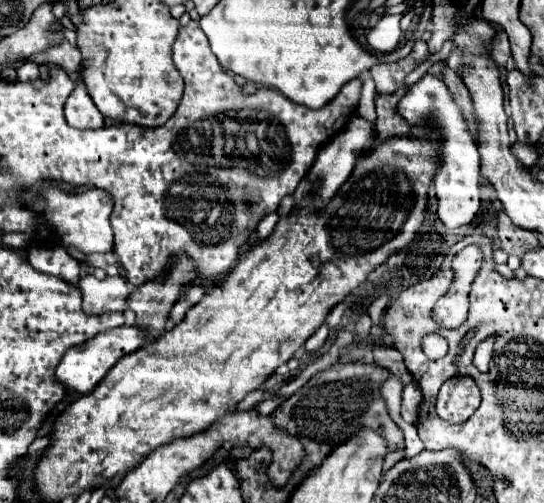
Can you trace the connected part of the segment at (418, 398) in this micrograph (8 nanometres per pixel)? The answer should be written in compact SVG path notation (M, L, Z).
M414 381L412 385L406 385L402 391L402 417L404 417L404 421L418 419L420 403L422 403L422 391L420 391L418 383Z

